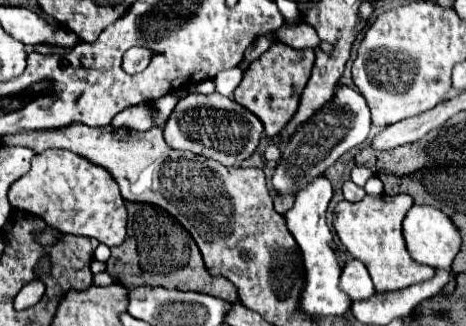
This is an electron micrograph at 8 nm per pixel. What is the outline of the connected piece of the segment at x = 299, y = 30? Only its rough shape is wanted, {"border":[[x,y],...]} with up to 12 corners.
{"border":[[306,23],[282,25],[276,41],[294,49],[316,47],[318,35]]}

